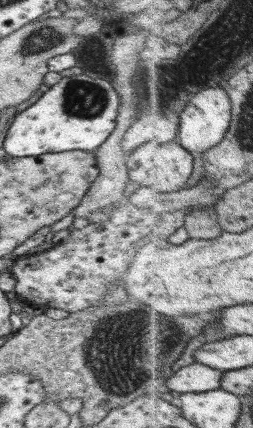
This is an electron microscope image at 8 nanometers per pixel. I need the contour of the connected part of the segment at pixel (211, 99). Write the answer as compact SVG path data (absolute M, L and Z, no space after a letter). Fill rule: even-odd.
M226 86L209 87L195 94L180 113L180 130L177 141L195 156L219 145L232 125L232 99Z

